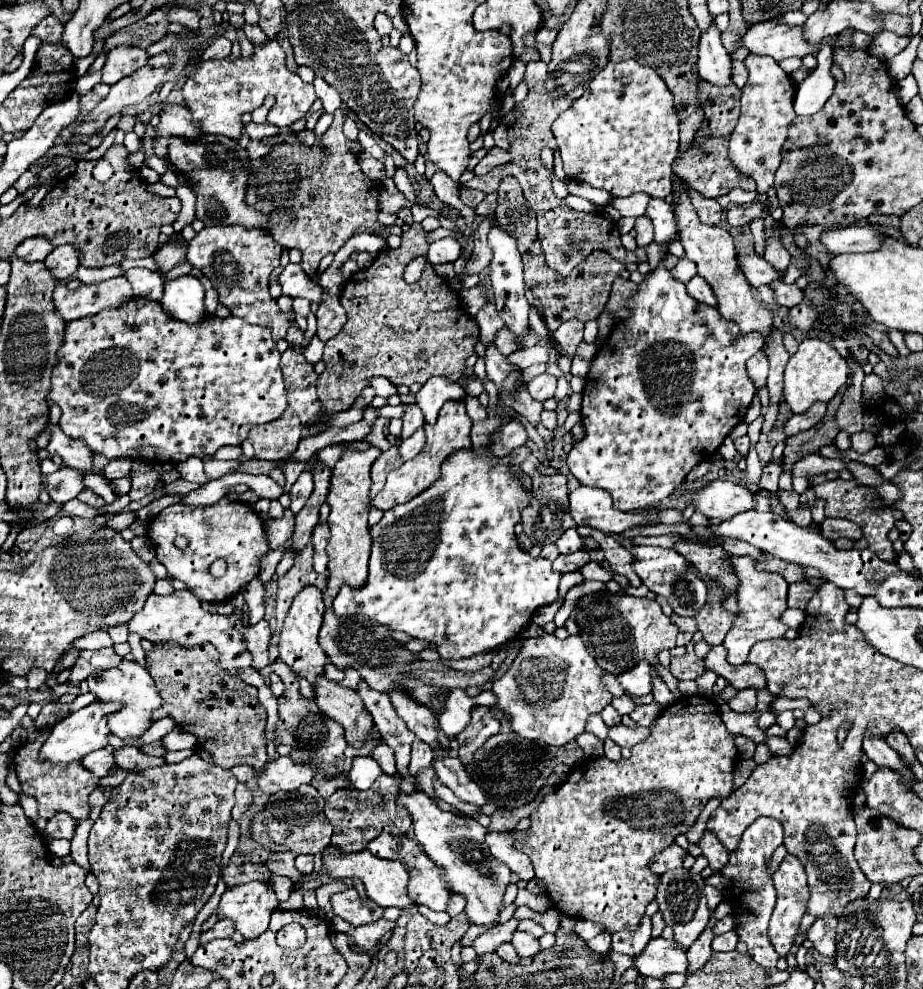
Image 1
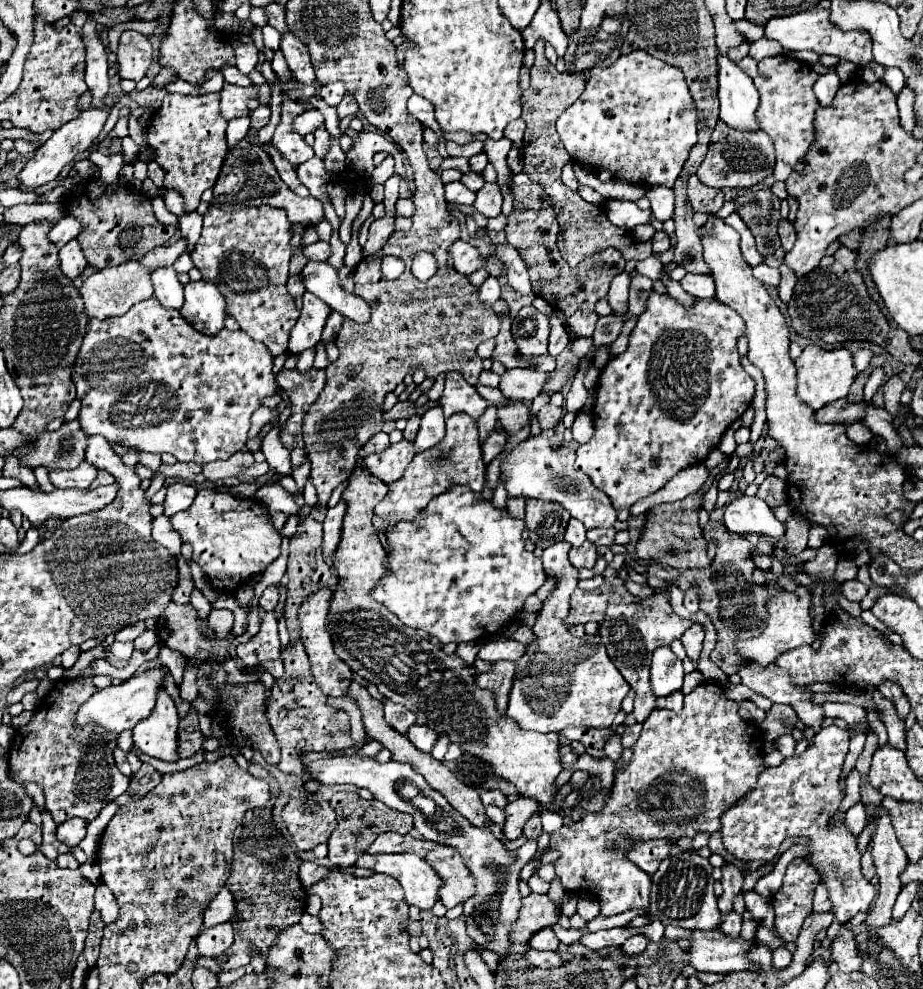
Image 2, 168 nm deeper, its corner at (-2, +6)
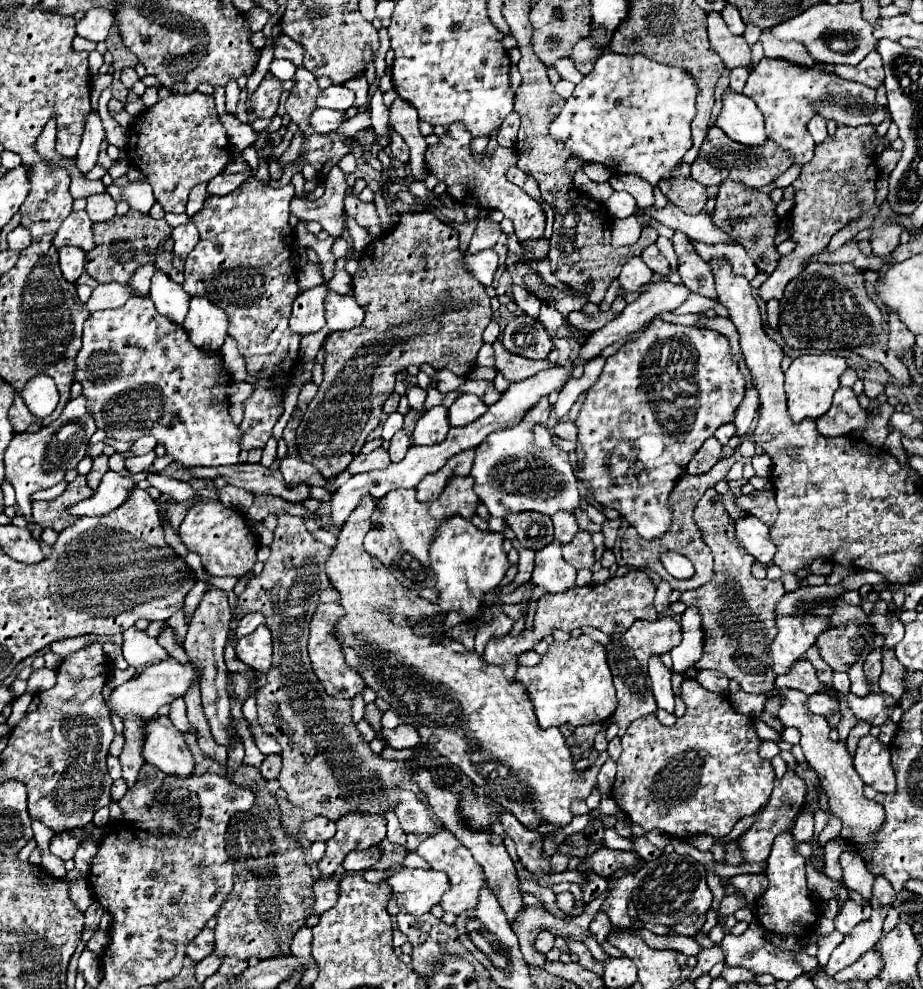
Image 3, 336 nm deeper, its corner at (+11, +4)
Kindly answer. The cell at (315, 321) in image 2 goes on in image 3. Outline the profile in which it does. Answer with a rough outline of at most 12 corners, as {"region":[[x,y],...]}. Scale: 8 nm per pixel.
{"region":[[328,285],[302,291],[290,317],[290,329],[302,335],[326,325]]}

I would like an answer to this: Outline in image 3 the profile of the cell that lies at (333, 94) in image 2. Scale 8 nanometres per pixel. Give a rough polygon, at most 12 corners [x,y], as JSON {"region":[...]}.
{"region":[[328,87],[316,99],[318,107],[350,109],[354,91]]}

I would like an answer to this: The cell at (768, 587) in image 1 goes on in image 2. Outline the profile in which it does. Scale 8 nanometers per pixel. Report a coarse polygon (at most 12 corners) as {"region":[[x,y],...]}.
{"region":[[807,587],[767,599],[761,635],[737,653],[769,665],[813,643]]}

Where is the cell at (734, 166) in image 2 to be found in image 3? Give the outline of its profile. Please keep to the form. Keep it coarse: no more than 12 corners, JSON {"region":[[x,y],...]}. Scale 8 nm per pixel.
{"region":[[712,127],[692,163],[706,187],[734,179],[760,189],[792,155],[768,139],[748,147]]}

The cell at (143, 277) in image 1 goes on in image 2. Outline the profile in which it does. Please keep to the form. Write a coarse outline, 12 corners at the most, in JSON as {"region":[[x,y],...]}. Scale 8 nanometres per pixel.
{"region":[[173,267],[151,273],[155,297],[167,309],[181,309],[183,285]]}

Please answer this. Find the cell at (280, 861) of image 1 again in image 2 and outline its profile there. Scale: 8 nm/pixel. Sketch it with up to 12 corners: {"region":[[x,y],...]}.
{"region":[[301,861],[299,879],[311,885],[327,875],[327,867]]}

